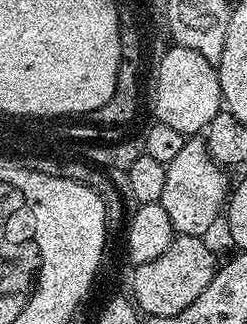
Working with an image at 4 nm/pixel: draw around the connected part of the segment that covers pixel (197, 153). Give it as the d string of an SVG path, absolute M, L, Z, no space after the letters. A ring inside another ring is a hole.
M201 136L186 137L183 149L175 155L175 160L165 163L167 180L163 184L163 196L160 204L167 211L167 217L173 225L174 235L195 236L196 238L208 235L208 230L217 222L217 217L222 217L227 206L227 199L231 193L231 181L226 171L210 156L205 146L205 139Z

